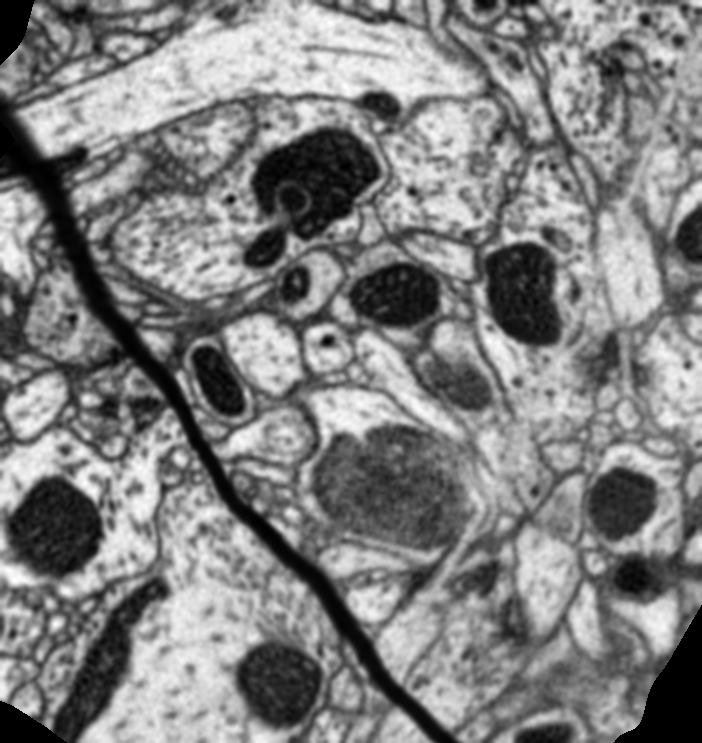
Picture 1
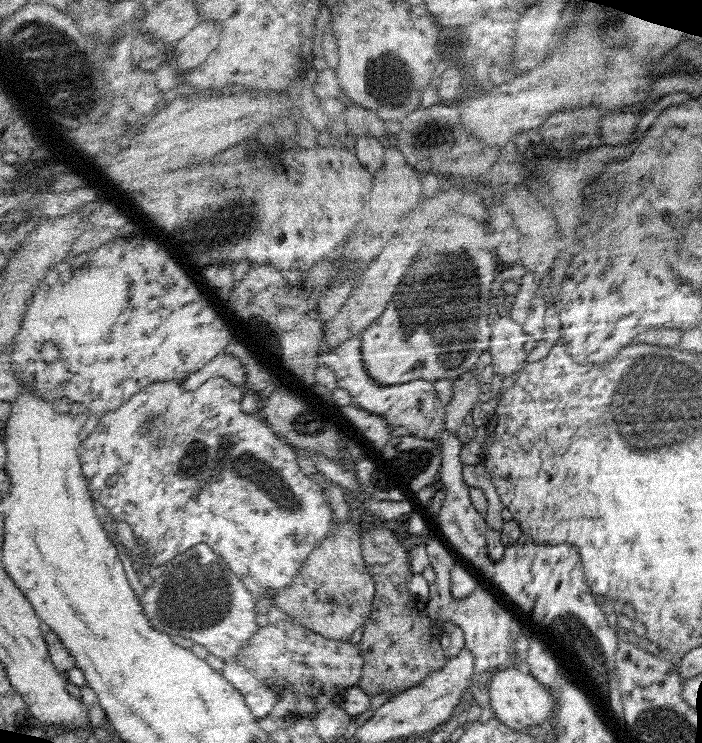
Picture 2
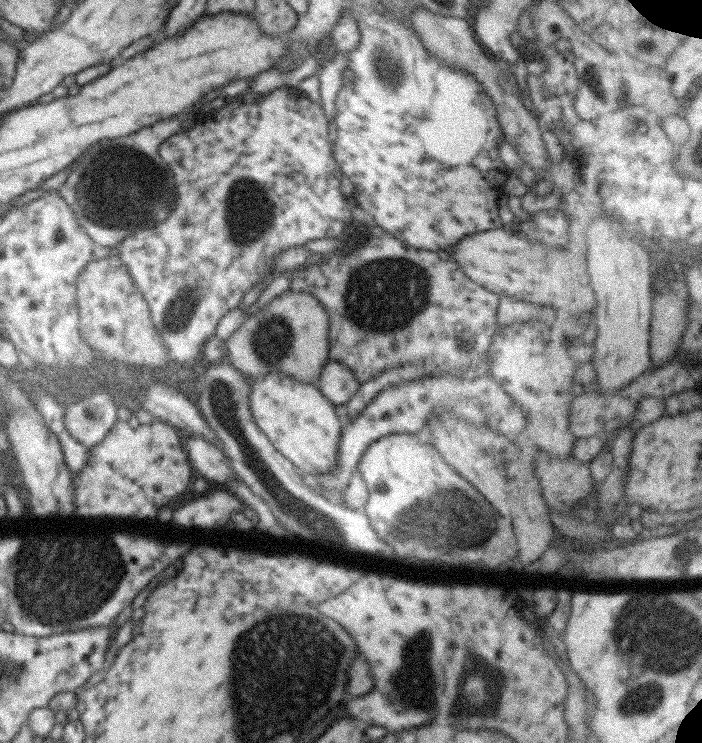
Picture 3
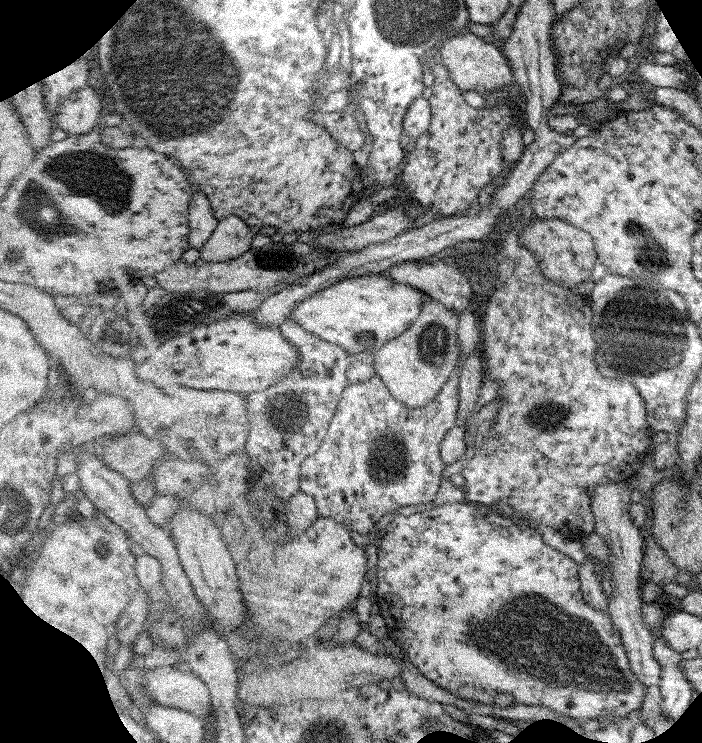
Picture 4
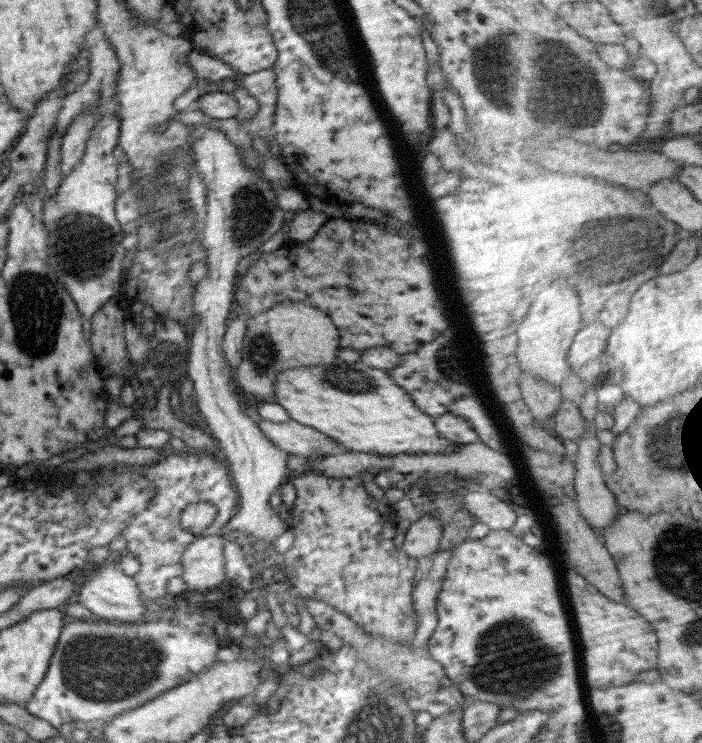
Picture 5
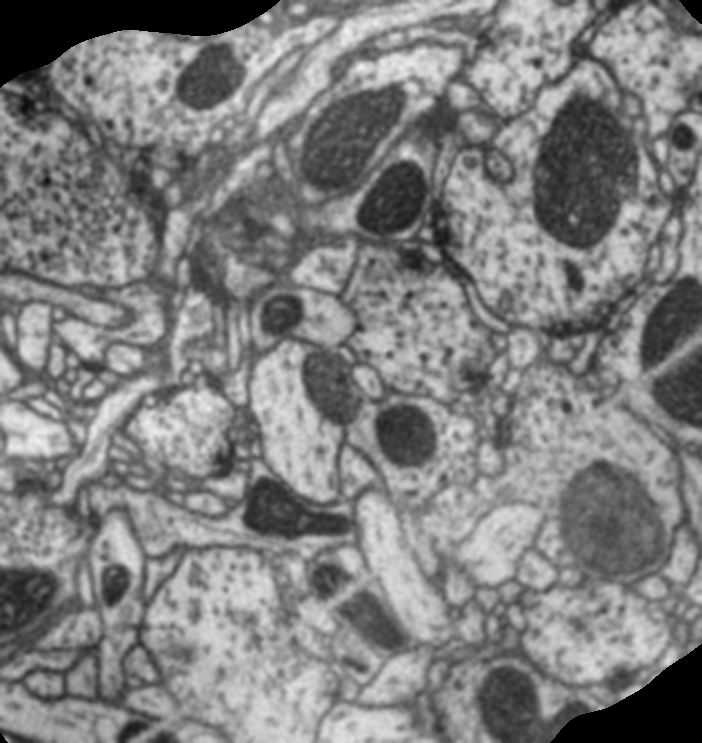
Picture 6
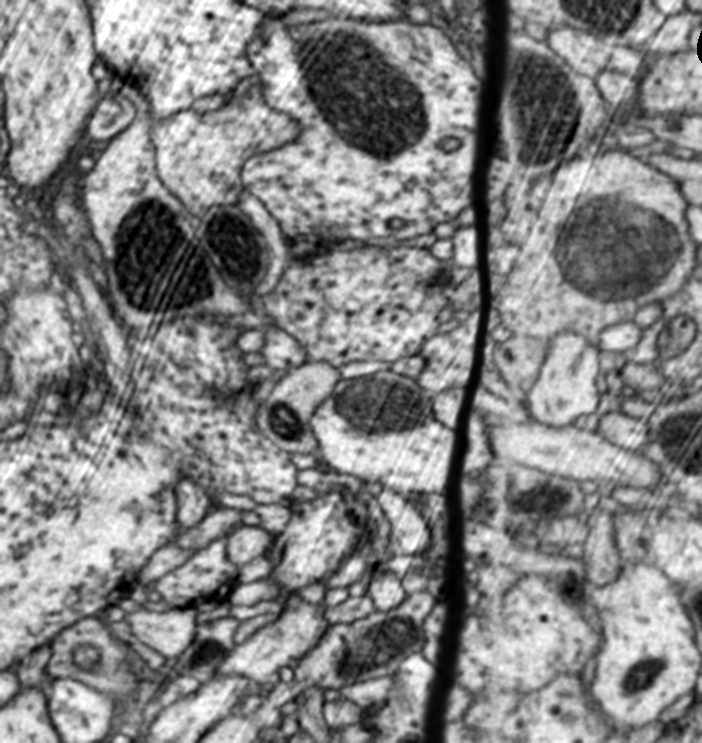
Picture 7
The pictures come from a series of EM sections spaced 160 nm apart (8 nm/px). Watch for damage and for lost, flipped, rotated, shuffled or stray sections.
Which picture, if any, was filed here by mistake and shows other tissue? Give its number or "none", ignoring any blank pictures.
none

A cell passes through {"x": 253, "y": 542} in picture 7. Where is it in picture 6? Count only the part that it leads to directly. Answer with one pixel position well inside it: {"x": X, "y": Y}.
{"x": 123, "y": 359}

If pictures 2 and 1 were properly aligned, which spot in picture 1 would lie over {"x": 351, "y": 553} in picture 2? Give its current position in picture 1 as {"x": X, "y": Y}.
{"x": 141, "y": 319}

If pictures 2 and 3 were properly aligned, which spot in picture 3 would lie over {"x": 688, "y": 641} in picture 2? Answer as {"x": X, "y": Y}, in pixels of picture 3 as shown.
{"x": 91, "y": 705}

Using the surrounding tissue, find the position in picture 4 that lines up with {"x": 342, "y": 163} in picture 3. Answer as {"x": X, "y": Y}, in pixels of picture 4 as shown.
{"x": 504, "y": 524}

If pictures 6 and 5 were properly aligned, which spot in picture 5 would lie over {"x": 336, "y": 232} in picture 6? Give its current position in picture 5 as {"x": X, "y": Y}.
{"x": 223, "y": 279}

